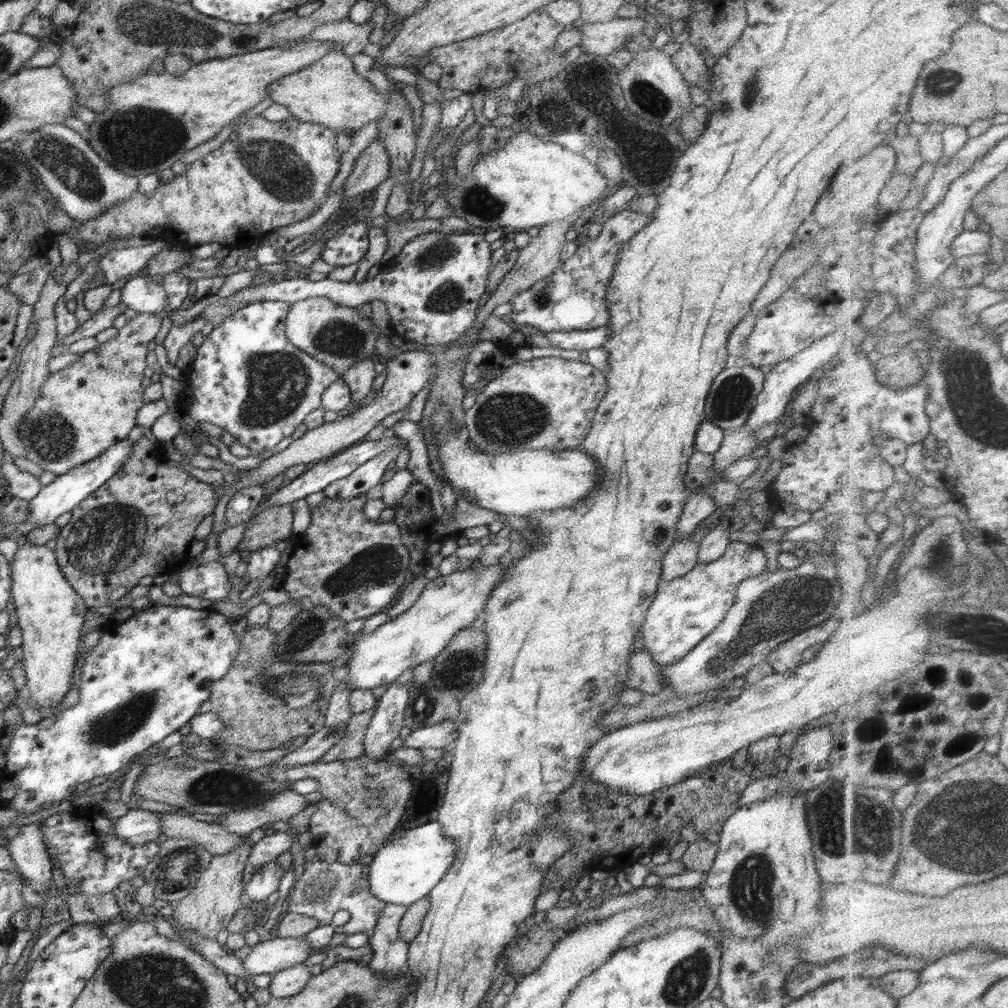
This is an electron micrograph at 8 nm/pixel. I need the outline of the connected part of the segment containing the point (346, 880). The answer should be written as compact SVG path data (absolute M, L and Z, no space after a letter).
M315 858L312 863L305 863L304 872L296 881L294 891L290 895L288 912L318 919L320 925L326 925L330 924L332 916L338 910L348 910L350 920L346 924L336 927L335 932L348 935L366 933L370 936L387 903L374 896L369 885L368 875L367 865L333 863L322 858Z

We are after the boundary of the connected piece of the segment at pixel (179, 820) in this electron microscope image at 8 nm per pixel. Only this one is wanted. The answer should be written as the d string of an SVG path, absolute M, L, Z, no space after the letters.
M162 813L160 828L167 838L190 840L216 856L232 852L243 842L242 835L228 832L221 824L198 821L188 815Z

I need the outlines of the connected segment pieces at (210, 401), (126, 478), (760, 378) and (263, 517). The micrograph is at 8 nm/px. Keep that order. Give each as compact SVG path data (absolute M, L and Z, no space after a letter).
M281 300L258 301L233 312L217 324L197 346L194 360L185 368L183 400L179 411L190 416L196 424L210 422L234 436L235 440L260 453L274 449L303 423L303 420L321 406L322 393L338 378L325 362L314 360L308 352L301 352L290 344L285 333L286 315L290 303Z
M143 436L135 442L122 468L74 507L70 521L61 528L54 553L62 575L82 597L88 609L113 605L135 588L142 577L180 570L189 560L194 530L206 516L213 514L222 496L216 495L210 485L199 481L184 468L169 466L163 457L162 446Z
M746 366L744 368L726 368L711 384L706 396L704 414L705 420L717 424L726 432L743 426L752 411L756 397L763 389L765 373L760 368Z
M283 504L260 510L248 520L239 546L236 551L254 552L275 546L280 540L292 539L292 505Z

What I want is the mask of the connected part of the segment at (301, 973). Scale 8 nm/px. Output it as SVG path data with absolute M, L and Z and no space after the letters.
M297 964L274 973L268 990L274 998L288 998L302 991L310 979L310 964Z

